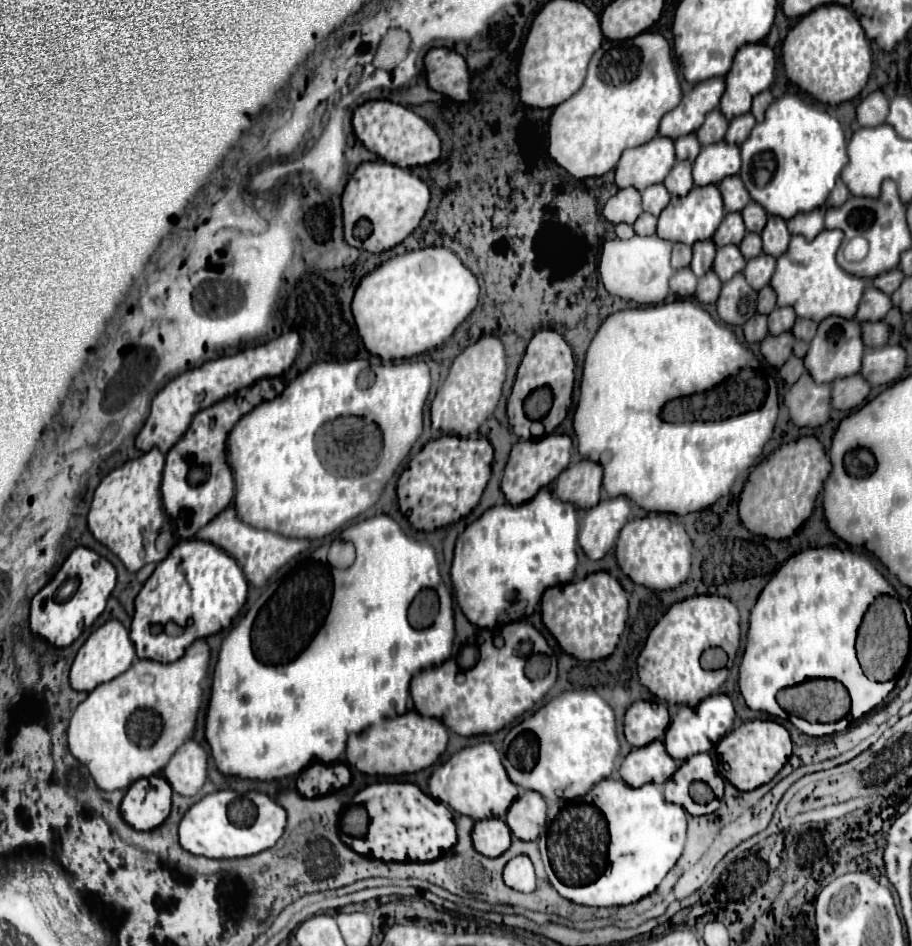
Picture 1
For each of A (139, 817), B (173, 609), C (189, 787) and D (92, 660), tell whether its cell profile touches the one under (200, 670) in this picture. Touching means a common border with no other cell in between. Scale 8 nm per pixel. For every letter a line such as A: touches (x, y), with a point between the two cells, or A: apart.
A: touches (142, 777)
B: touches (173, 660)
C: touches (174, 752)
D: touches (114, 677)

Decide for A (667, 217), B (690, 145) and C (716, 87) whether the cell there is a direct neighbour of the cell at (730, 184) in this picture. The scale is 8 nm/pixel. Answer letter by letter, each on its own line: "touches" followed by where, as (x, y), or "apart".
A: touches (721, 198)
B: apart
C: apart

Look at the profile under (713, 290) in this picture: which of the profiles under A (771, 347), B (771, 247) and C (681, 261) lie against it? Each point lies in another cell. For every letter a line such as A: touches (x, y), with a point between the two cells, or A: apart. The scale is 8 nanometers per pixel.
A: apart
B: apart
C: apart

